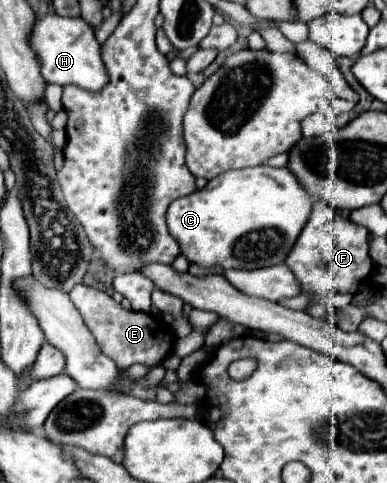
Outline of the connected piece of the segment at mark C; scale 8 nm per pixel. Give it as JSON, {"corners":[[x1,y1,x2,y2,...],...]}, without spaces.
{"corners":[[258,165,258,167,226,171,214,177,212,181,208,181,204,189,196,189,194,193,172,201,166,217,168,217,170,235,180,245,180,255,184,255,192,265,206,267,206,269,220,265,222,269,252,271,252,269,284,263,302,227,306,225,310,209,312,209,312,197,286,167,274,169,274,167]]}

